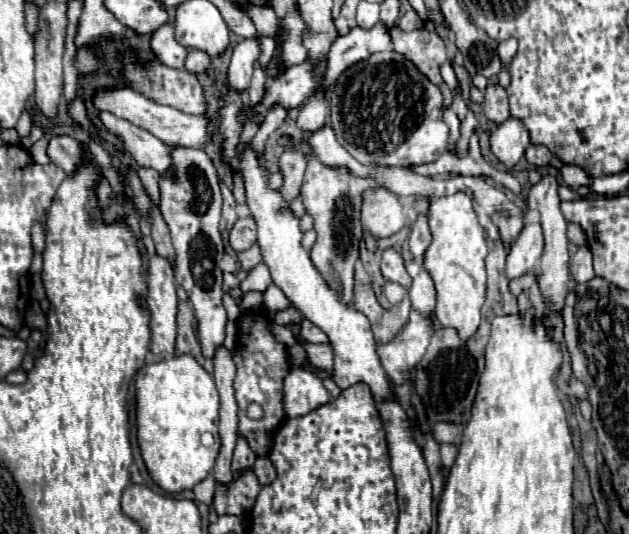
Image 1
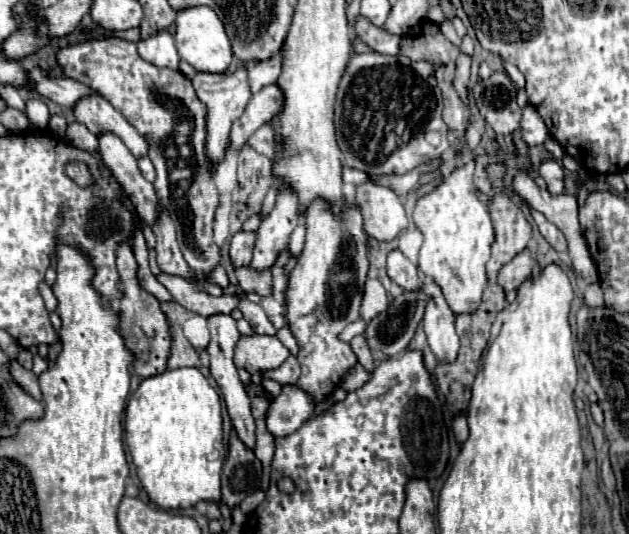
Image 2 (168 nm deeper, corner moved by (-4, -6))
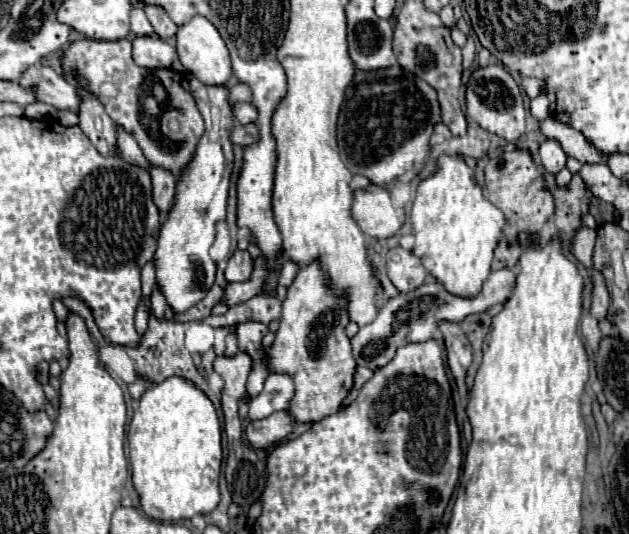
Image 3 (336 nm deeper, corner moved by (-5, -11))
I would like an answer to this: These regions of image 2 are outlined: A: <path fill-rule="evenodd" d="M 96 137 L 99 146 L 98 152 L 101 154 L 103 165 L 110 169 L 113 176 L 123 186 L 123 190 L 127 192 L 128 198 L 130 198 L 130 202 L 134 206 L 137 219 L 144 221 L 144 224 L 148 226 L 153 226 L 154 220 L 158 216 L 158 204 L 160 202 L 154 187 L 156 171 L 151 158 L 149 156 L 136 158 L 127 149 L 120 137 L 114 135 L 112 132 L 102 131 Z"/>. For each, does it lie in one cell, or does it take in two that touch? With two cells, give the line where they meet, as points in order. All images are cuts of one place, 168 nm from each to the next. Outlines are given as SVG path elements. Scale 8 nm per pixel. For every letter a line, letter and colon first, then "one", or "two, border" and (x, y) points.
A: two, border (137, 158), (137, 169), (146, 180), (153, 182)

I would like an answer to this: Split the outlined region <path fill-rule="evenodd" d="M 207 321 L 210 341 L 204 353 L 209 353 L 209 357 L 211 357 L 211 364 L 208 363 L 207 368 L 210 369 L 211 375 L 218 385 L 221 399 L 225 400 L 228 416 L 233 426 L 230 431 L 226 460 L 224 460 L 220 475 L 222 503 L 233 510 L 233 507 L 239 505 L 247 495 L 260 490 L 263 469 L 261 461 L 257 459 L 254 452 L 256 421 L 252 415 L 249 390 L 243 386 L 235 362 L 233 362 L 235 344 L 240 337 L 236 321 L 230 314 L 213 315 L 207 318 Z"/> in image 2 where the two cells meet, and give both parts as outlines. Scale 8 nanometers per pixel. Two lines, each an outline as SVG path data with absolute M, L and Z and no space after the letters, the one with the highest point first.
M217 314L207 318L208 330L210 332L210 341L204 351L205 354L209 353L211 357L211 364L208 363L207 368L210 369L221 399L225 400L228 416L230 417L232 428L238 433L239 439L243 441L246 447L254 450L256 444L256 421L252 415L250 404L249 390L243 386L241 378L237 373L237 367L233 362L235 344L239 340L240 333L237 330L235 319L230 314Z
M232 428L230 433L220 480L222 503L233 510L247 495L260 490L263 469L254 450L244 445L236 430Z

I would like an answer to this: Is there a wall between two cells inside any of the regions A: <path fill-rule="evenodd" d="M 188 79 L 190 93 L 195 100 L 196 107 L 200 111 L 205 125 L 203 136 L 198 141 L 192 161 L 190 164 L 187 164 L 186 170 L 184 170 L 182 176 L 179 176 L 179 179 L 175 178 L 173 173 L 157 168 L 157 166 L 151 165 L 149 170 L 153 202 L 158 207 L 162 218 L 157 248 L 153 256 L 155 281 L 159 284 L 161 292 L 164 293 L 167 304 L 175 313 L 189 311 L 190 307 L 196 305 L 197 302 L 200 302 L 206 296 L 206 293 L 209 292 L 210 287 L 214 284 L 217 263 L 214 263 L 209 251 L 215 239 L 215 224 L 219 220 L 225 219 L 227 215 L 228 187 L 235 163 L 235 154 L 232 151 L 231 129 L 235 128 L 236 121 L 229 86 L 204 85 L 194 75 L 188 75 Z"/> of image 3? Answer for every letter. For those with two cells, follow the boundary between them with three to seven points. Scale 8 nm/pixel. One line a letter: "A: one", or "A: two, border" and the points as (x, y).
A: two, border (177, 179), (173, 203), (169, 211), (162, 218)

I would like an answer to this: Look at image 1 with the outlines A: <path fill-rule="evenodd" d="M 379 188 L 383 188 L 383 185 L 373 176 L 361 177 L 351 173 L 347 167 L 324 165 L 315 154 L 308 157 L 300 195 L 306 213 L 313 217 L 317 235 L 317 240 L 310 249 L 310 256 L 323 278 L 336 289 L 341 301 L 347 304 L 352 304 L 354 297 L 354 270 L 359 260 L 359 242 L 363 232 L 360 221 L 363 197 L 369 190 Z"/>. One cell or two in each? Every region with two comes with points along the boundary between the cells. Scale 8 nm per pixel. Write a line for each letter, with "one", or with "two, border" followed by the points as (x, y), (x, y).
A: one

